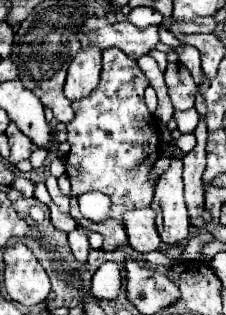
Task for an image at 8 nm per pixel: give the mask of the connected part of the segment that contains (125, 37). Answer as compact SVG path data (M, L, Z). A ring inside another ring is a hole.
M90 18L86 20L84 28L88 28L88 32L80 34L84 48L96 46L100 50L106 50L110 46L116 46L132 60L150 54L160 44L158 26L148 26L142 30L130 22L110 24L106 18Z

